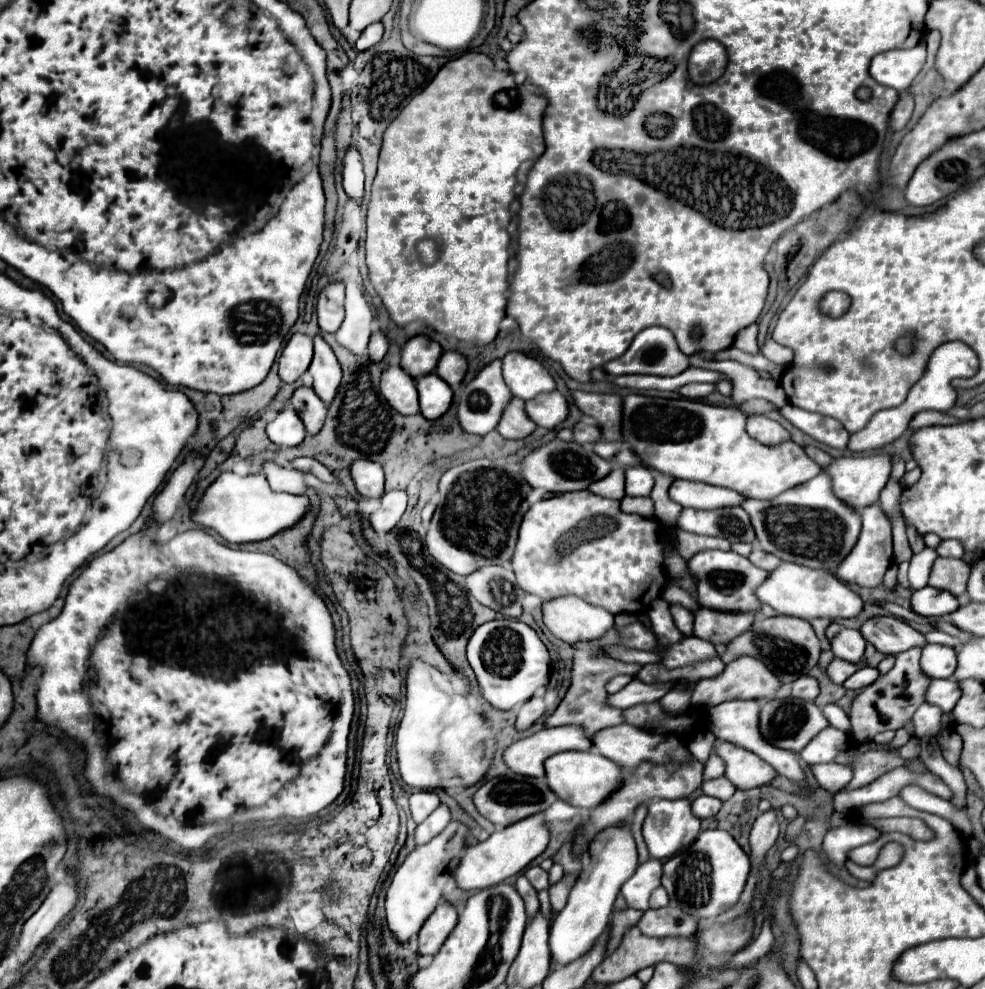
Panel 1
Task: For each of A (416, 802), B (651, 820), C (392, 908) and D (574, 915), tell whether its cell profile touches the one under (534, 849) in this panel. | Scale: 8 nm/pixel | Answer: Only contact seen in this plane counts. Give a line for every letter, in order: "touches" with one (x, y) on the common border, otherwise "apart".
A: apart
B: apart
C: touches (459, 858)
D: apart

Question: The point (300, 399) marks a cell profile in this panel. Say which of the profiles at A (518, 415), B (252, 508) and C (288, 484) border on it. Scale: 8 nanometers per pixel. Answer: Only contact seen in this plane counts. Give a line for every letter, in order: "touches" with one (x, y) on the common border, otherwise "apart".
A: apart
B: apart
C: apart

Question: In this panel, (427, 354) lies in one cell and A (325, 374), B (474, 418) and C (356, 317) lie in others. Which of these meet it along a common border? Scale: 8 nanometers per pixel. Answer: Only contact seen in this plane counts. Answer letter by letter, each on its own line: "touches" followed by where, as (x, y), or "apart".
A: apart
B: apart
C: apart

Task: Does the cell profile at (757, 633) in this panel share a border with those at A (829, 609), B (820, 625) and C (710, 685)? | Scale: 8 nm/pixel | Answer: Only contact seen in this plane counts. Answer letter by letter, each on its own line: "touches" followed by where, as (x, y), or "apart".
A: touches (793, 616)
B: touches (815, 633)
C: touches (763, 663)

